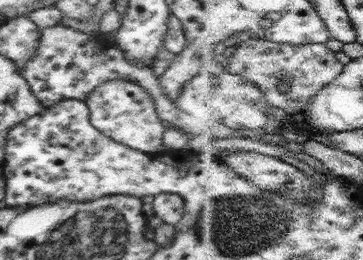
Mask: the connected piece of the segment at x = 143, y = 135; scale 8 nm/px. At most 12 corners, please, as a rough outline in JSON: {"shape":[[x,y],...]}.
{"shape":[[106,81],[84,101],[91,125],[143,153],[168,125],[132,81]]}

